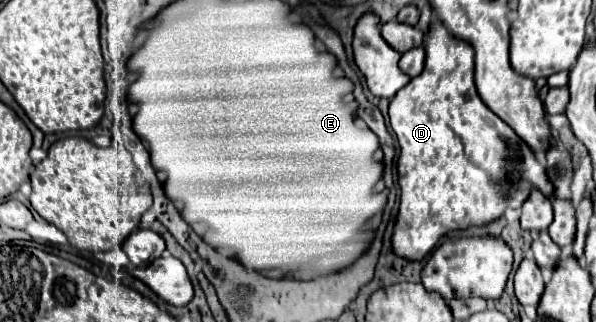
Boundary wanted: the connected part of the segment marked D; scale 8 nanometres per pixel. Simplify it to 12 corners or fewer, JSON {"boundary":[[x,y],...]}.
{"boundary":[[439,19],[389,105],[393,249],[423,259],[553,183]]}

